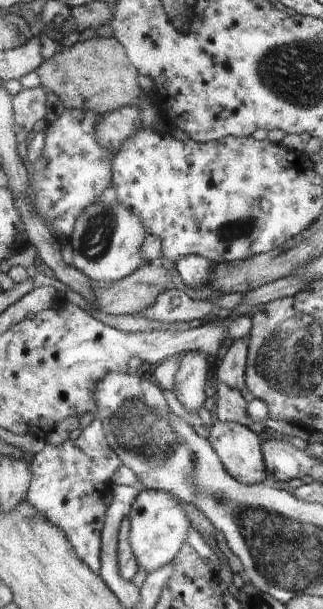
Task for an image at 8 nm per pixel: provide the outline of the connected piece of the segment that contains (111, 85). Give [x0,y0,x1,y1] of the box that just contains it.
[37,36,143,115]

